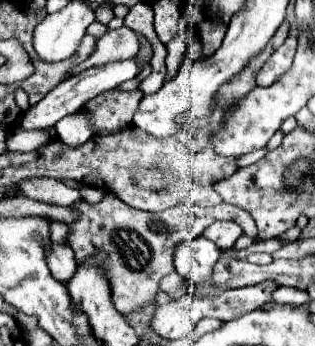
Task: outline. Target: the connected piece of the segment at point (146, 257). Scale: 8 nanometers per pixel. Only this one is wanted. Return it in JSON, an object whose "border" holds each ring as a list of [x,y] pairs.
{"border":[[[105,193],[105,199],[97,205],[89,205],[85,201],[75,203],[81,209],[81,221],[77,225],[69,225],[69,245],[75,251],[77,263],[91,253],[91,249],[105,249],[109,253],[109,281],[113,289],[113,305],[119,313],[129,315],[133,311],[145,309],[155,301],[159,293],[159,281],[173,273],[173,251],[179,243],[199,237],[211,223],[221,219],[233,219],[245,235],[257,239],[257,225],[253,217],[233,205],[219,203],[217,207],[189,207],[177,205],[161,213],[139,211],[123,201],[117,201],[113,193]]]}

